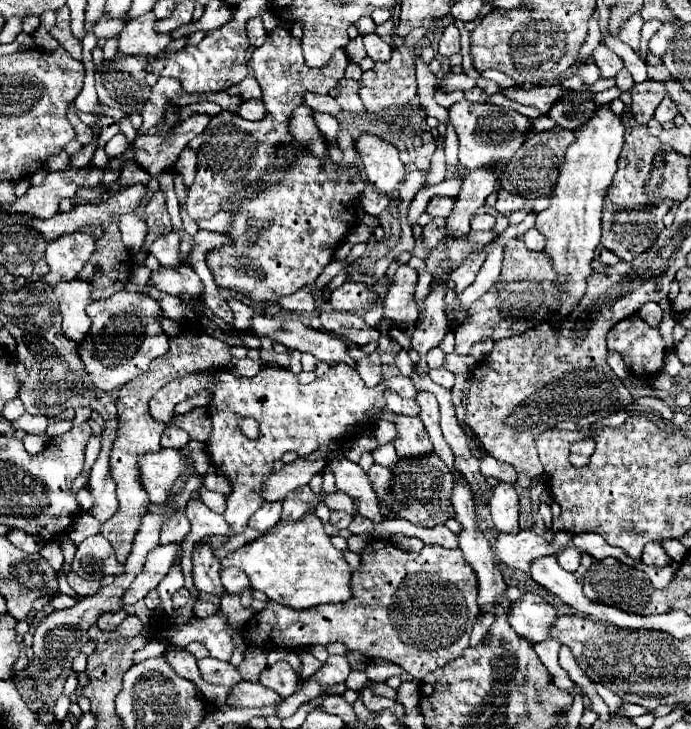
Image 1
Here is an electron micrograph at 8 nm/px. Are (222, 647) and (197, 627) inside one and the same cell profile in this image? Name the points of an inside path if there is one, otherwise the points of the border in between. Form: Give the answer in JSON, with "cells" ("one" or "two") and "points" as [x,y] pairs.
{"cells":"one","points":[[210,636]]}

